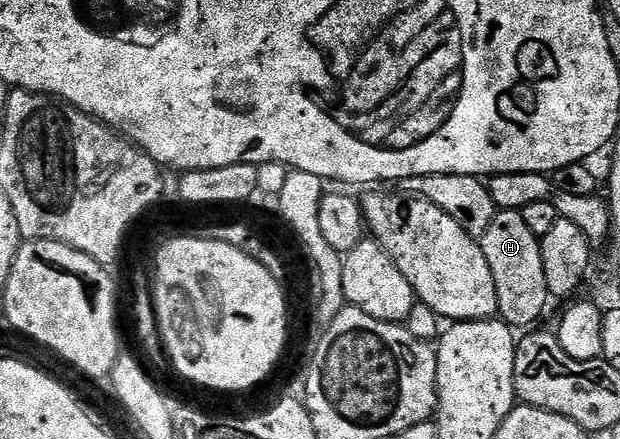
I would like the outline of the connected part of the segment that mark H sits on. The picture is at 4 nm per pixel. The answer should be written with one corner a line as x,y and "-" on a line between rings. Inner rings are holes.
506,208
497,211
496,217
486,226
486,230
478,238
482,254
486,254
486,262
490,265
490,274
494,274
494,286
498,294
498,306
496,307
499,319
509,324
514,330
528,330
544,316
548,308
550,297
546,286
546,270
542,270
542,250
540,249
541,237
534,235
530,226
526,226
525,220
519,210

